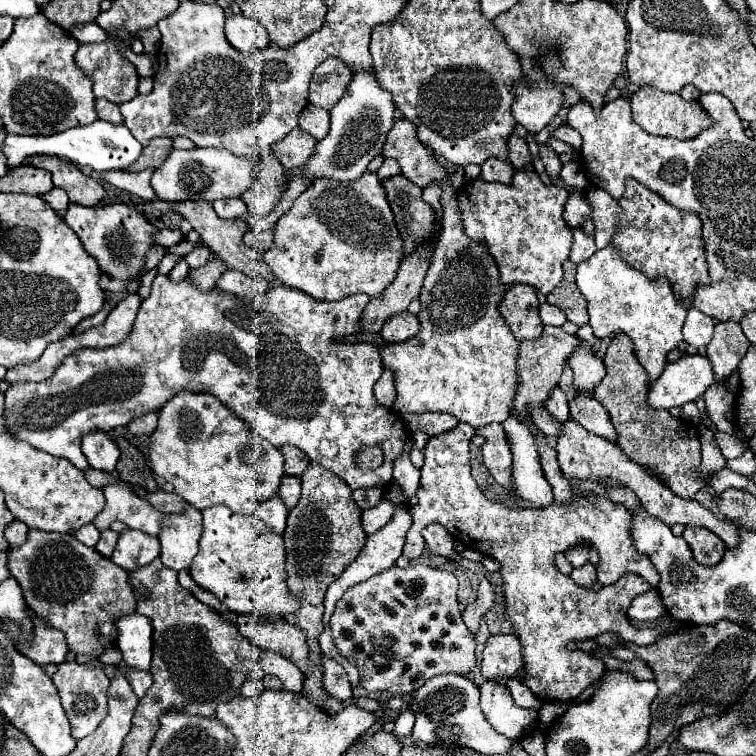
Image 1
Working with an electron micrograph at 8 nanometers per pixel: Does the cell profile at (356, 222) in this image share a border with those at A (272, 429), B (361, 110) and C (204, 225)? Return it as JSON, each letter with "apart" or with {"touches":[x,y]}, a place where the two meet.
{"A":{"touches":[322,299]},"B":{"touches":[341,180]},"C":{"touches":[270,269]}}

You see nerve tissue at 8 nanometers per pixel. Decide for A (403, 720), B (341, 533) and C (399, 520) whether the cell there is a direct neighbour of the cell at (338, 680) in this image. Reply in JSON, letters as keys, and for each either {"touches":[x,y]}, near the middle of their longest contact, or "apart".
{"A":"apart","B":{"touches":[322,674]},"C":{"touches":[340,664]}}

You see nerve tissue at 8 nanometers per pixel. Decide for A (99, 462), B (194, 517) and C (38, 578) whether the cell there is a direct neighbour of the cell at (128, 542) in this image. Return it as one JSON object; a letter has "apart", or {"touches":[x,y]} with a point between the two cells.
{"A":"apart","B":{"touches":[159,545]},"C":{"touches":[119,566]}}

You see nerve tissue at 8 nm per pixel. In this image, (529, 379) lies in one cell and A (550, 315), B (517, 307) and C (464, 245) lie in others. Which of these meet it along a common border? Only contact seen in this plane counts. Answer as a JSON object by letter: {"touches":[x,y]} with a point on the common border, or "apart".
{"A":{"touches":[552,326]},"B":{"touches":[534,338]},"C":{"touches":[519,378]}}

